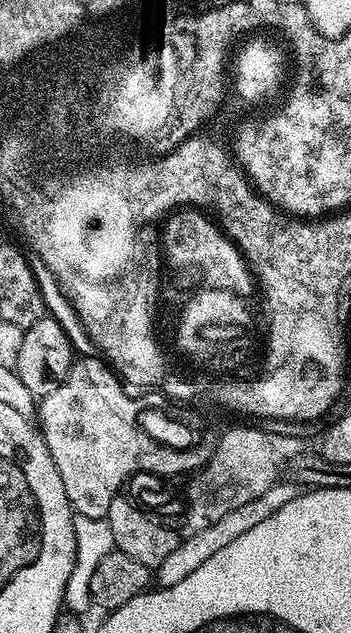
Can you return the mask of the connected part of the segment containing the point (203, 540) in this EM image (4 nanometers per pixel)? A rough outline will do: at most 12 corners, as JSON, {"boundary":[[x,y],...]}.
{"boundary":[[276,481],[253,501],[182,538],[155,569],[179,585],[219,549],[283,509],[299,493]]}

